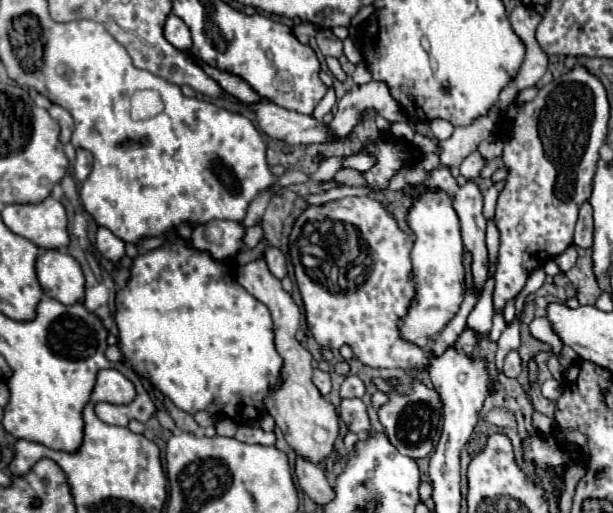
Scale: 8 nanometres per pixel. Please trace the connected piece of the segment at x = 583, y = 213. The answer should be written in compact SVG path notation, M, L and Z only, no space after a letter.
M585 202L579 210L579 220L575 226L575 244L581 248L589 248L593 244L593 208Z

